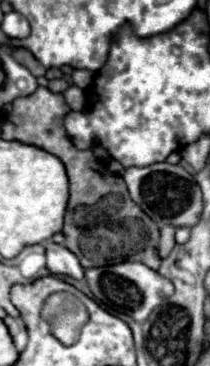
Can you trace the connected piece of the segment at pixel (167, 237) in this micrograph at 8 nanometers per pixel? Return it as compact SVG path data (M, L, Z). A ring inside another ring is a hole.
M162 226L160 228L160 244L158 244L158 252L160 256L168 256L170 250L176 246L176 240L174 240L174 228L168 228L168 226Z

